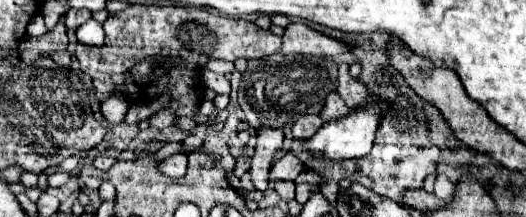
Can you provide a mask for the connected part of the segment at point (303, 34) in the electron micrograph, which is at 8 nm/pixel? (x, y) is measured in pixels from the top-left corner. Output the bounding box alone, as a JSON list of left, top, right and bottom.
[280,23,350,55]

